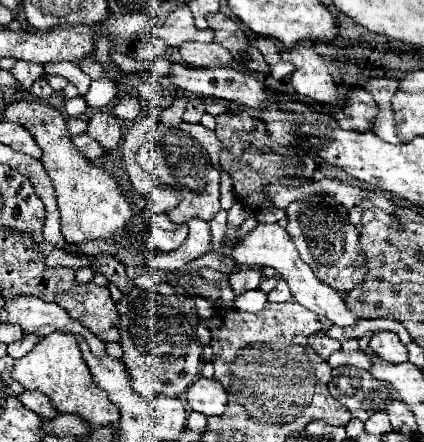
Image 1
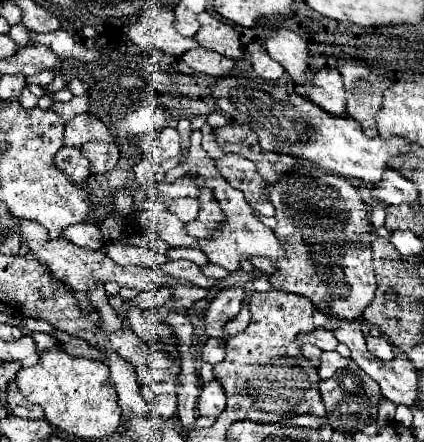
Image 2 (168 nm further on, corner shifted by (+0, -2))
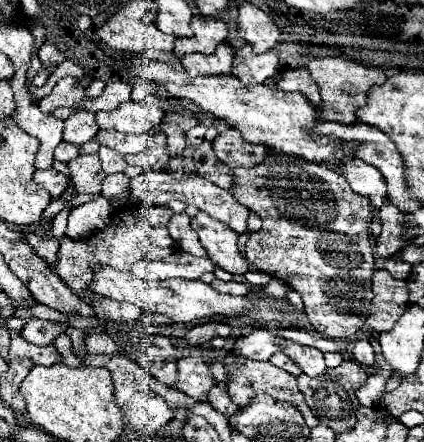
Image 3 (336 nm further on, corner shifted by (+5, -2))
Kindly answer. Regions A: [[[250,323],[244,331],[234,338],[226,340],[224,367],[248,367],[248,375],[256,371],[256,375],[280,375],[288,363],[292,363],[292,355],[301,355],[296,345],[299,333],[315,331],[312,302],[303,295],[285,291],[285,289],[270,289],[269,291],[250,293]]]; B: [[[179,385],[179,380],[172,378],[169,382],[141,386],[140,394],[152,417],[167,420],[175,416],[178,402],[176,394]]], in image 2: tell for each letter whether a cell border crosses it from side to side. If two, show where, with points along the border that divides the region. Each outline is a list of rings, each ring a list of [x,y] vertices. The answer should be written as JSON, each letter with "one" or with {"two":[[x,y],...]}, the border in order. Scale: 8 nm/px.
{"A":"one","B":"one"}

